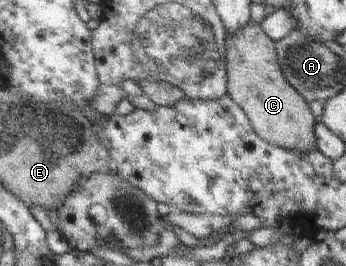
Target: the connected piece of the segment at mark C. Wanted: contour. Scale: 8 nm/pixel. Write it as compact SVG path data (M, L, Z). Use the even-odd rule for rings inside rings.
M252 22L250 26L237 32L235 35L227 35L226 44L229 46L229 95L249 118L256 134L268 144L280 146L280 148L305 153L307 149L316 148L315 128L318 119L313 117L313 110L305 98L285 79L283 69L280 68L279 58L276 52L276 42L264 32L261 24Z

